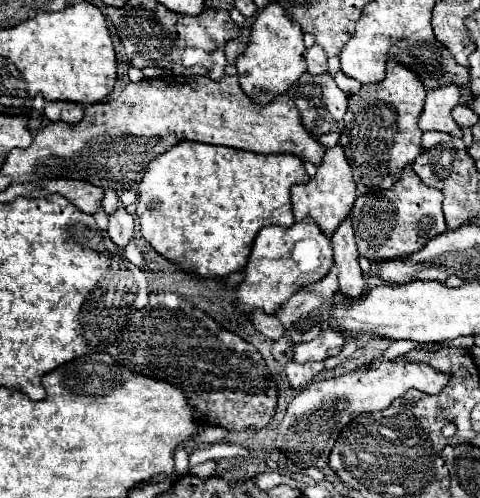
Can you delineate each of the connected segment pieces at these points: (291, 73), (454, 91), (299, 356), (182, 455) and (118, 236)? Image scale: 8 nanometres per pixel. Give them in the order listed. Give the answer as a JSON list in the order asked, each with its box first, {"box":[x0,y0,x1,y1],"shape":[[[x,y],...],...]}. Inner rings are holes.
[{"box":[235,2,307,104],"shape":[[[277,2],[267,4],[251,28],[251,44],[245,48],[245,54],[235,60],[235,64],[239,70],[237,76],[241,90],[249,94],[249,98],[257,100],[257,104],[269,104],[275,96],[287,92],[289,86],[307,70],[301,26],[293,24]]]},{"box":[419,84,459,132],"shape":[[[449,84],[445,88],[437,88],[427,92],[425,110],[419,116],[419,128],[425,130],[439,130],[439,132],[453,132],[457,130],[455,120],[451,118],[451,110],[459,104],[459,86]]]},{"box":[293,328,345,362],"shape":[[[325,328],[315,340],[311,342],[303,342],[303,344],[295,344],[293,346],[293,358],[297,362],[309,362],[309,360],[317,360],[323,362],[331,356],[337,356],[343,348],[345,336],[333,328]]]},{"box":[175,446,189,478],"shape":[[[181,446],[181,448],[175,450],[175,476],[181,478],[181,476],[185,476],[185,474],[189,474],[189,454],[187,454],[187,450]]]},{"box":[107,208,133,248],"shape":[[[119,208],[113,216],[109,216],[107,234],[119,248],[125,248],[133,238],[133,216],[127,214],[125,208]]]}]

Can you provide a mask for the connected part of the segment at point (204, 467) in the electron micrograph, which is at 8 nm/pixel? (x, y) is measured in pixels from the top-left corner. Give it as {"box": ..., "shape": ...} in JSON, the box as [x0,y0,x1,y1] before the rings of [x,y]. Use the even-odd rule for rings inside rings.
{"box":[191,460,217,480],"shape":[[[209,460],[209,462],[197,464],[197,466],[193,466],[193,468],[191,468],[191,474],[193,474],[193,476],[197,476],[197,478],[203,478],[203,480],[213,478],[213,476],[217,476],[217,462]]]}

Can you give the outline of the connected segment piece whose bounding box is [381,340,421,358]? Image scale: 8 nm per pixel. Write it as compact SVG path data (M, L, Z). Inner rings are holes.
M395 340L381 356L385 356L385 358L395 358L395 356L403 356L403 354L407 354L407 352L411 352L411 350L415 350L415 348L419 348L421 344L419 342L413 342L413 340Z

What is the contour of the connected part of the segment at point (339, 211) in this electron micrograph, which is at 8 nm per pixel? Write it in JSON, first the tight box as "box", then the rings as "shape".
{"box":[291,144,355,236],"shape":[[[337,144],[335,148],[329,148],[321,166],[317,168],[317,176],[309,180],[307,184],[299,184],[291,188],[291,202],[293,202],[293,214],[295,220],[303,220],[305,216],[311,216],[323,234],[333,236],[337,224],[351,212],[355,202],[355,182],[351,178],[351,166],[343,154],[343,148]]]}

